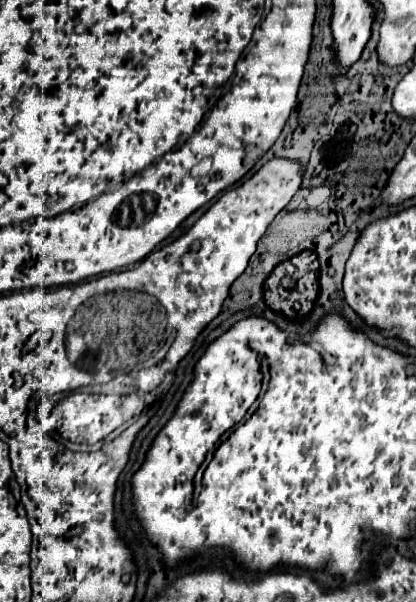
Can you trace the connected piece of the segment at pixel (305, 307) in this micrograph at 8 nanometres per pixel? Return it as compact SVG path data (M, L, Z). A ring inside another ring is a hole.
M302 251L298 253L296 257L280 263L272 273L270 277L266 279L264 283L264 303L276 311L276 313L282 313L286 319L294 321L294 319L304 319L310 315L310 311L314 309L314 303L316 303L316 297L318 297L318 291L320 291L320 283L318 283L318 257L316 253L312 251ZM284 275L290 275L290 277L296 277L298 285L294 291L286 291L280 287L280 279Z

